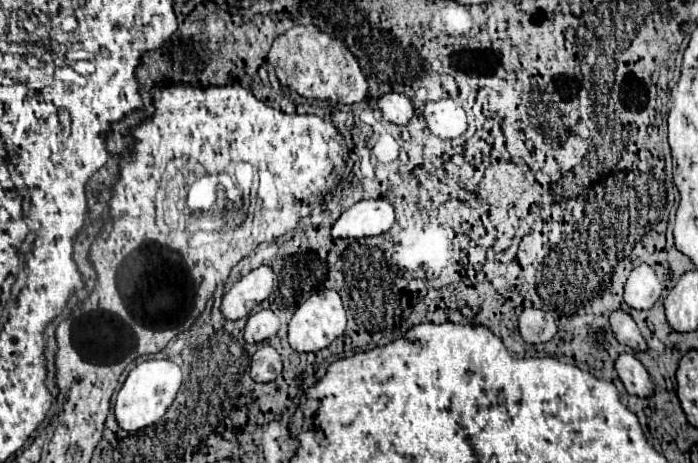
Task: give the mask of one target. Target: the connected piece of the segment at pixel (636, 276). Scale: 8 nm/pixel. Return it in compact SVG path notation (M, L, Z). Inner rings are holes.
M640 264L634 268L626 280L626 290L624 290L624 302L634 308L634 310L648 310L656 304L660 298L660 282L654 274L654 270L646 264Z

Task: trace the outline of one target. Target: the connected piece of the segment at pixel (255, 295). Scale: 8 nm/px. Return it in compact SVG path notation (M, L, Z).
M260 266L246 274L240 282L236 282L222 298L222 314L226 320L248 318L262 300L266 300L272 292L272 268Z

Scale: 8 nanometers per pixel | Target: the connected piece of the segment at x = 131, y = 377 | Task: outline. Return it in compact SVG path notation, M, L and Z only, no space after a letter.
M150 358L136 364L130 370L114 402L114 414L116 414L118 426L126 432L138 432L142 428L156 424L174 402L180 386L182 386L182 370L178 364L170 360L158 360L158 358Z

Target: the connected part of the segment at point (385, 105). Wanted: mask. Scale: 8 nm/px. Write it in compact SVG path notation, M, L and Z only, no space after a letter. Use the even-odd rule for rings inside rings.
M398 94L380 96L377 100L377 106L383 118L386 118L388 122L392 122L392 124L400 124L400 126L406 124L414 114L410 98L398 96Z

